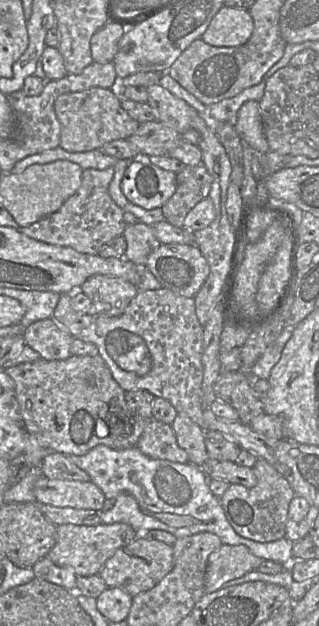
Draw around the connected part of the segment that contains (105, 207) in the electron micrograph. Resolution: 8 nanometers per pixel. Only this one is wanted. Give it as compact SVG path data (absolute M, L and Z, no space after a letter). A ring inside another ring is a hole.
M114 167L103 170L85 169L79 189L51 215L18 230L27 237L56 245L67 246L80 253L95 255L111 239L123 234L127 225L122 210L110 197L108 187L114 176Z

